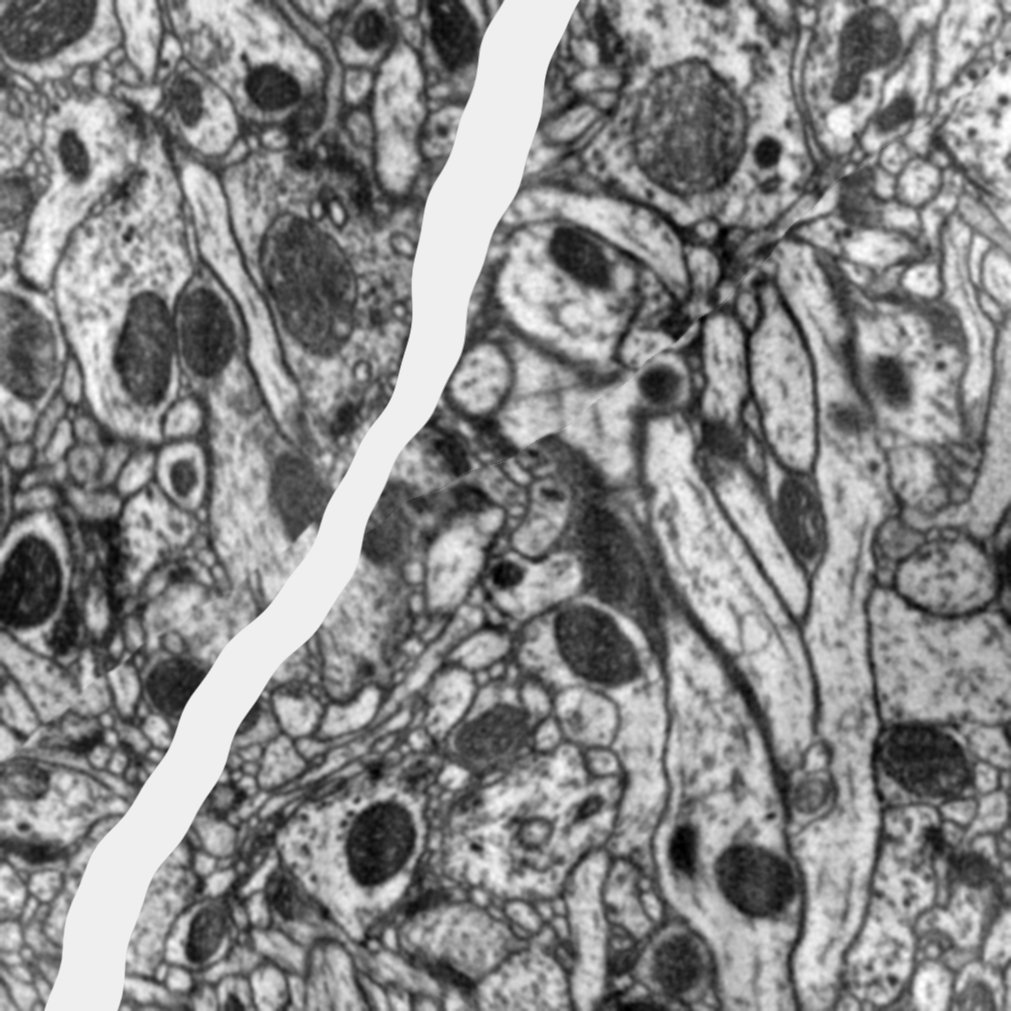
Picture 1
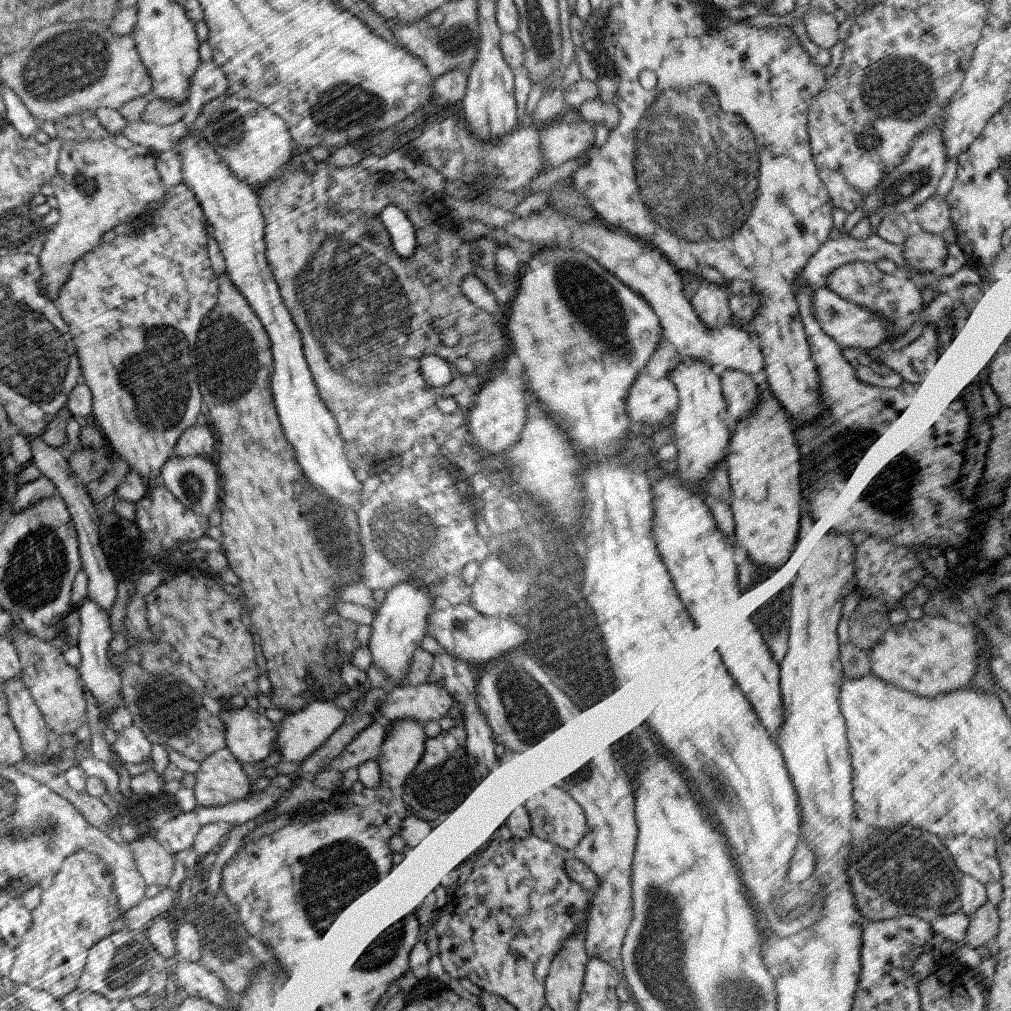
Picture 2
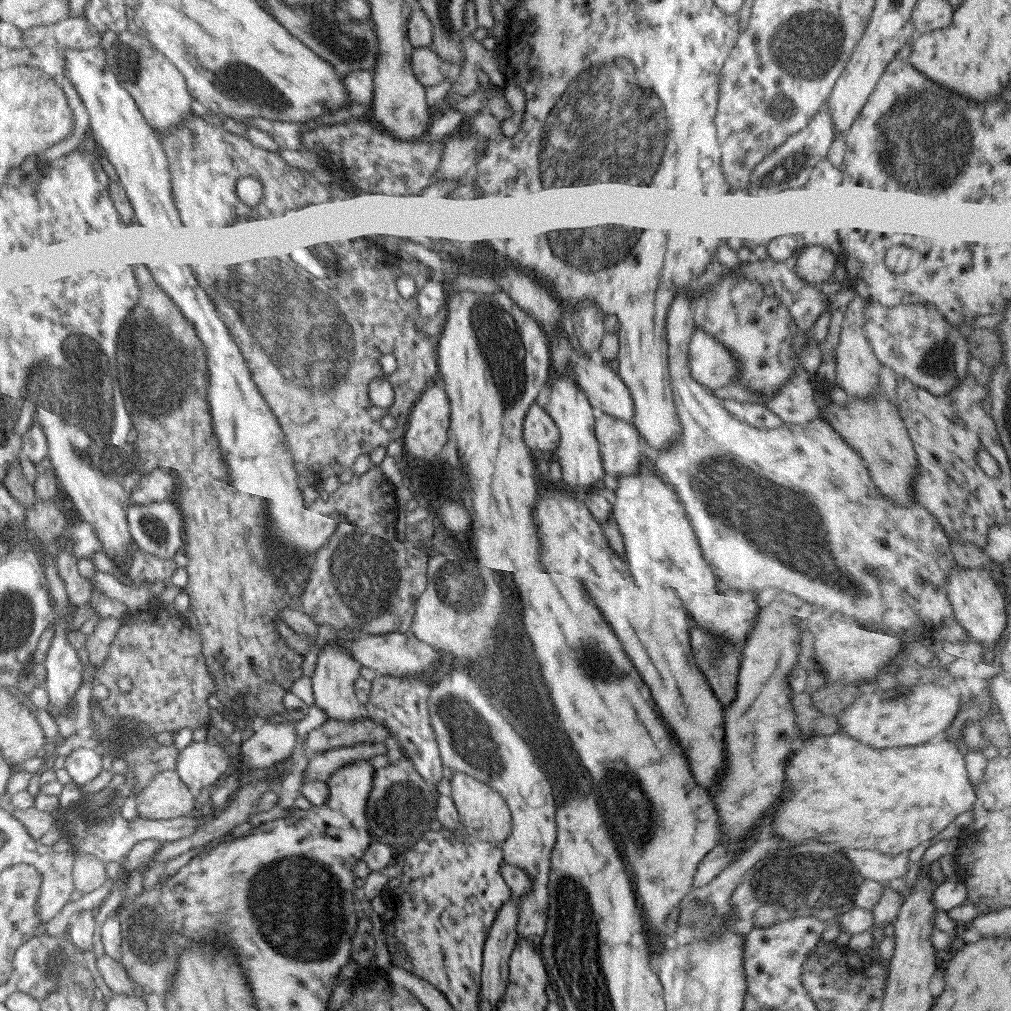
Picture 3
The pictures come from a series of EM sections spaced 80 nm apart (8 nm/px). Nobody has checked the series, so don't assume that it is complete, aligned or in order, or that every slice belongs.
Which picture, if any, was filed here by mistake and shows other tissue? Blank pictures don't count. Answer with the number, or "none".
none

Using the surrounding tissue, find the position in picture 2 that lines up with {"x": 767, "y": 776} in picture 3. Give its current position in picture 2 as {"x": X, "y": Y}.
{"x": 831, "y": 735}

